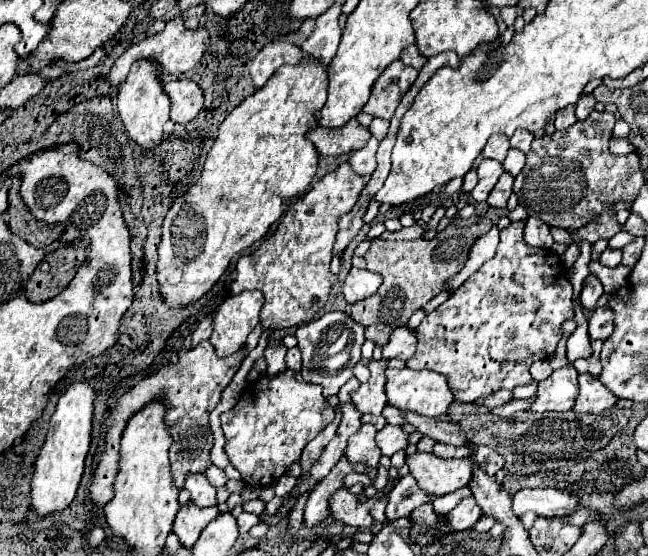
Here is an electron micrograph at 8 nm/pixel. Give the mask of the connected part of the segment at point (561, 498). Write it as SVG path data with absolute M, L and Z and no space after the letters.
M522 489L512 501L512 511L516 515L534 511L540 517L568 517L580 505L578 497L566 489Z

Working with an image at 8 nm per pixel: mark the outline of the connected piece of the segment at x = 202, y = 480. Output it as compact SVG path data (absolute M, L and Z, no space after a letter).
M204 475L188 477L186 489L190 491L192 503L196 507L214 507L214 505L218 505L218 501L216 501L216 487L212 487Z

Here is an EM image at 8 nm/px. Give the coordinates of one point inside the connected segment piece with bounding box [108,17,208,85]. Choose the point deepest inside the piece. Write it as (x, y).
(175, 48)

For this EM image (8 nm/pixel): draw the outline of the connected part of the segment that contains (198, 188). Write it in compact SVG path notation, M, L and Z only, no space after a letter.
M304 59L300 65L280 67L262 89L246 97L222 121L218 137L206 155L200 179L172 203L162 223L156 277L158 293L170 307L182 309L206 295L228 269L230 259L260 241L270 225L282 217L292 199L306 191L318 167L318 151L306 139L306 133L318 125L314 113L320 111L326 101L326 81L326 67L310 59Z

